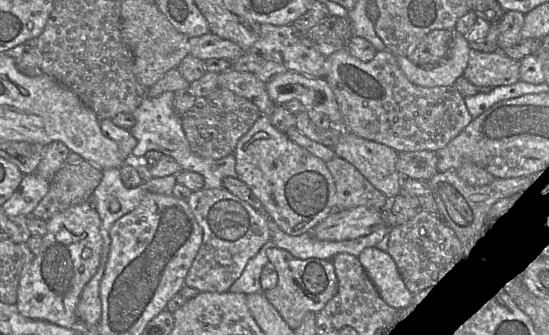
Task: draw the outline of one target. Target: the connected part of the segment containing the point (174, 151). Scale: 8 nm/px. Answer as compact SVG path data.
M168 91L158 97L143 98L139 107L132 113L136 123L129 130L134 138L137 139L137 145L132 154L126 159L126 162L136 161L144 162L144 155L150 151L159 151L166 156L170 156L179 164L182 170L199 173L204 178L204 188L224 188L223 179L225 177L237 177L235 169L235 156L230 154L221 159L204 158L196 155L190 149L188 140L182 128L182 116L178 116L174 111L175 92Z

